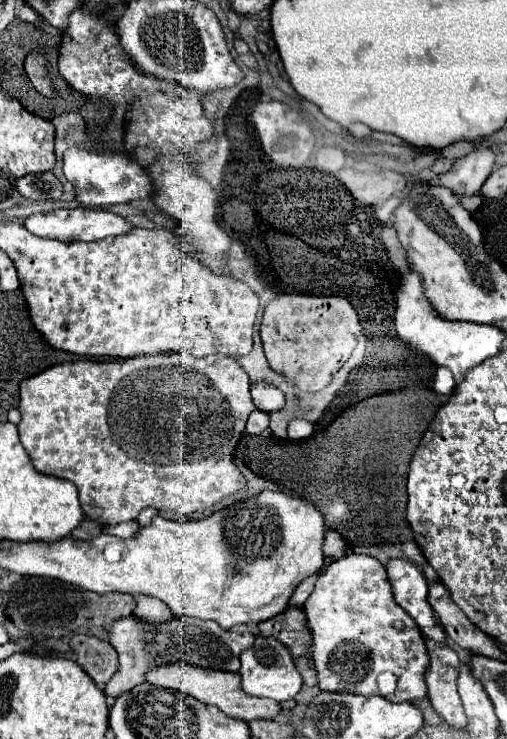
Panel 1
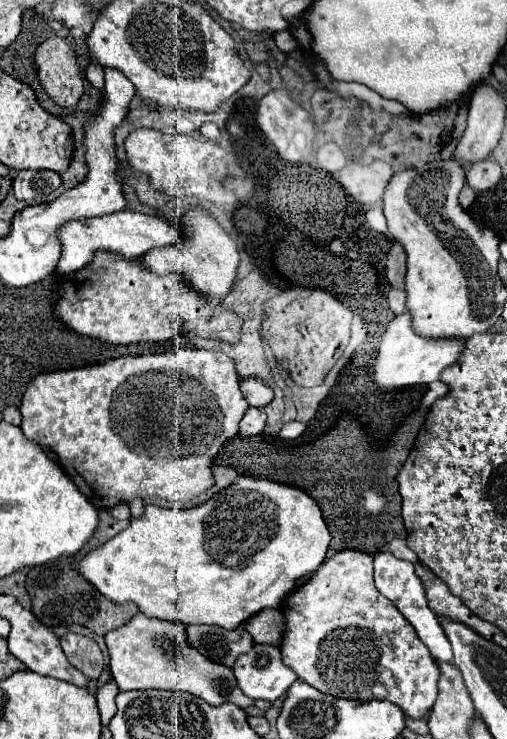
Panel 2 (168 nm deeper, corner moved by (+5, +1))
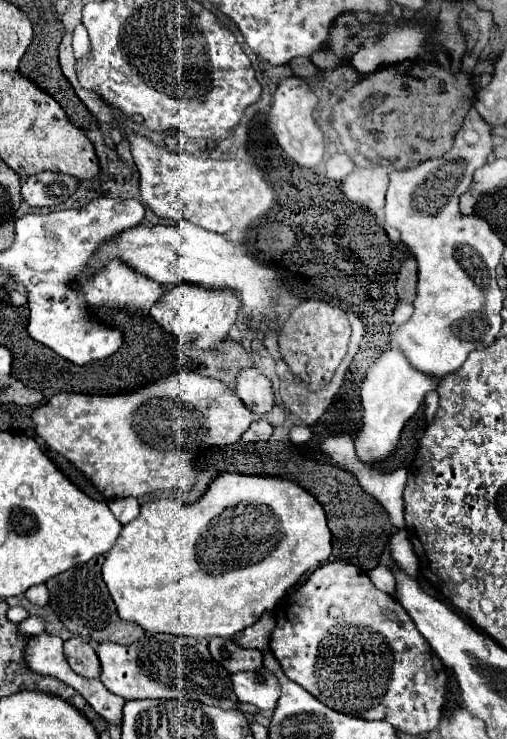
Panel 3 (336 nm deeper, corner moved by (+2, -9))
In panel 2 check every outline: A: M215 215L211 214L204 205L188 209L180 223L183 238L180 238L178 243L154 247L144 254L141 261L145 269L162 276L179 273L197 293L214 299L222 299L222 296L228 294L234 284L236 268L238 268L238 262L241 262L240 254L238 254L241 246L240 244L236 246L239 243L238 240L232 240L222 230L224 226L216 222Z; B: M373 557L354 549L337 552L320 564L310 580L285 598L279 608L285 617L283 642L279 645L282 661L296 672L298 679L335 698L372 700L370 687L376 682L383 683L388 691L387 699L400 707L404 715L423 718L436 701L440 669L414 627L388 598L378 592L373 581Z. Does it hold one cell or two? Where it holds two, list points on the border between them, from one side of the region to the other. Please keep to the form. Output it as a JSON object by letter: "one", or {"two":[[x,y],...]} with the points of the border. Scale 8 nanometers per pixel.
{"A":"one","B":"one"}

